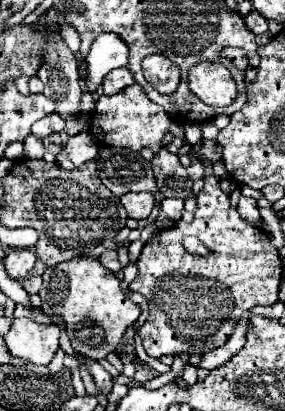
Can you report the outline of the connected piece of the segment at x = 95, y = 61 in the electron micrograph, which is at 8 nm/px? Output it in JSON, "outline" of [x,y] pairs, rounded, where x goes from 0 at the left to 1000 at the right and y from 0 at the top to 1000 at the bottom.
{"outline":[[[361,78],[361,88],[340,88],[319,127],[305,131],[305,156],[312,156],[312,200],[305,219],[333,224],[333,214],[361,200],[368,180],[396,165],[446,161],[446,107],[418,97],[396,78]]]}

